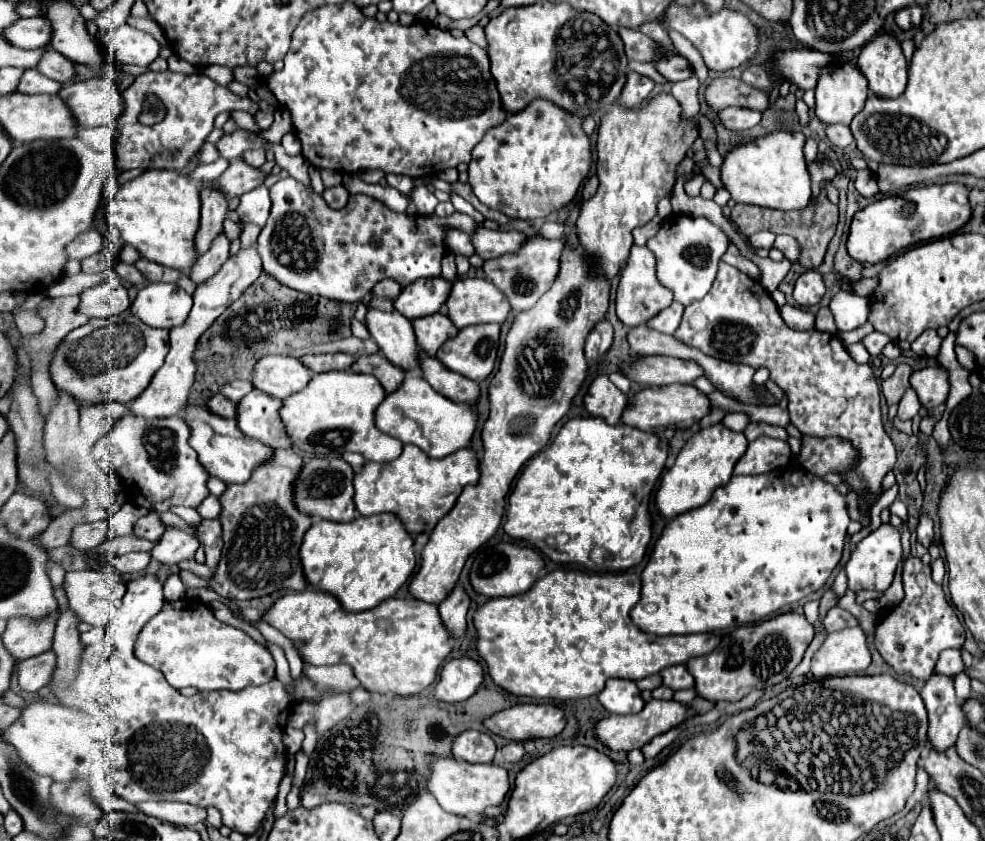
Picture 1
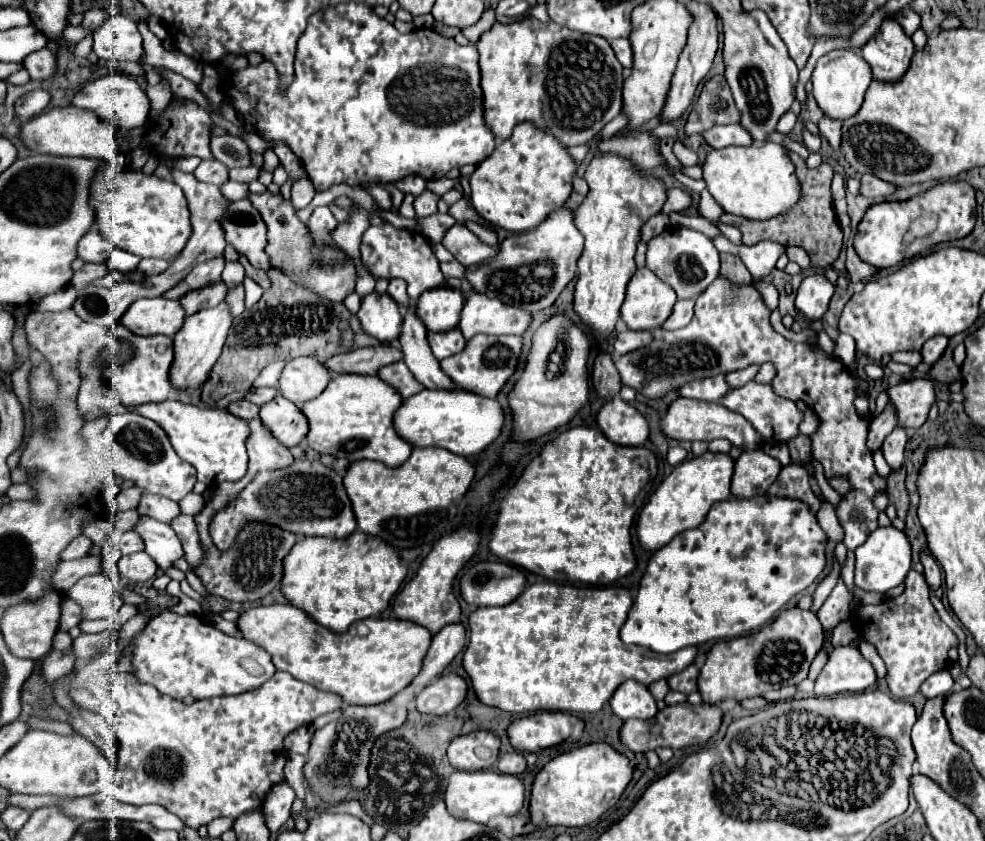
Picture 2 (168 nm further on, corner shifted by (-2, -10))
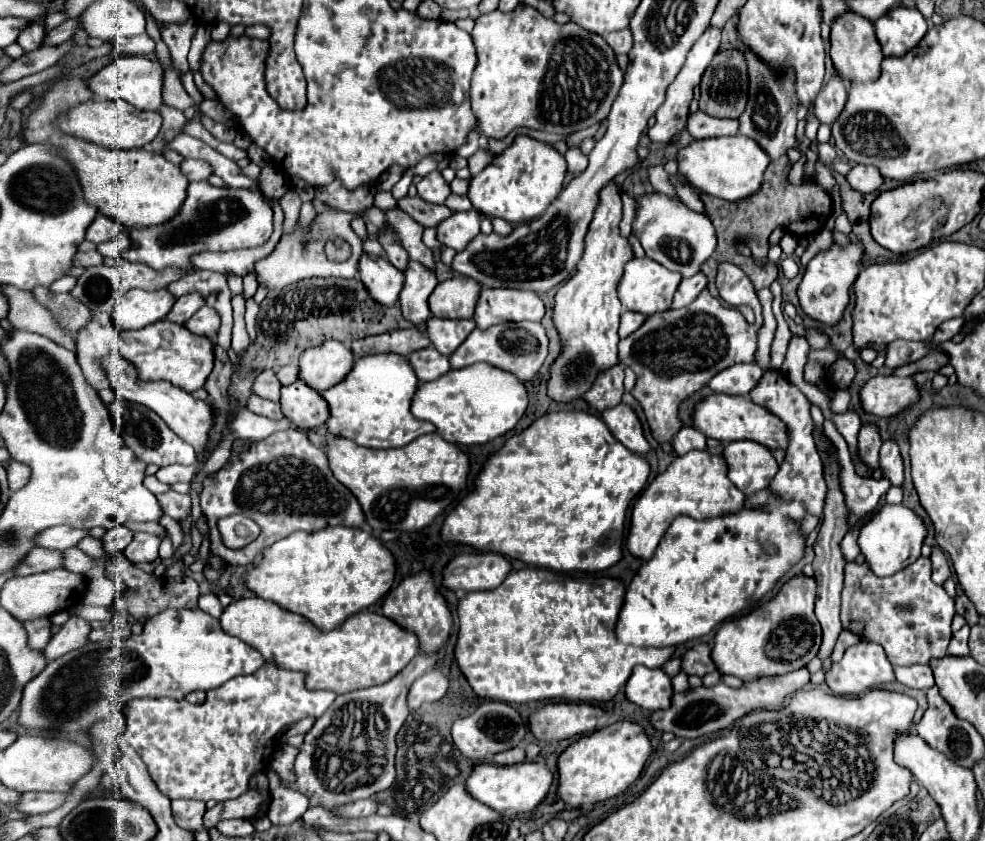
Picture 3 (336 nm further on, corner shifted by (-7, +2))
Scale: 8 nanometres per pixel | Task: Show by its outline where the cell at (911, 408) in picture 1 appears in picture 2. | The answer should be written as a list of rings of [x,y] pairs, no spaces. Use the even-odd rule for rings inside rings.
[[[894,428],[892,434],[882,444],[882,456],[892,468],[892,472],[898,472],[904,462],[904,446],[906,446],[906,434],[902,428]]]

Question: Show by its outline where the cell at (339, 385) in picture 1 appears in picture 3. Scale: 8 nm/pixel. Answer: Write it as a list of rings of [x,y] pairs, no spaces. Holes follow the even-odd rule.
[[[395,354],[383,356],[363,356],[355,360],[349,376],[339,384],[321,392],[323,400],[329,404],[327,432],[331,436],[347,438],[367,448],[401,448],[415,438],[435,432],[431,422],[413,418],[409,406],[411,396],[417,388],[417,376],[407,358]]]

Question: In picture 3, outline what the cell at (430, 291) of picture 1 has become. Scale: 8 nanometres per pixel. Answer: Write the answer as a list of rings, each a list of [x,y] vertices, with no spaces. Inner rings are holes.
[[[465,276],[449,278],[429,296],[431,314],[437,318],[473,318],[481,286]]]

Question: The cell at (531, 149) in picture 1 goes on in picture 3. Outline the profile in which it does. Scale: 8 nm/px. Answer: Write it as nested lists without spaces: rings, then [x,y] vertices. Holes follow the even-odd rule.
[[[519,134],[509,148],[493,158],[471,182],[469,182],[469,200],[475,210],[485,216],[499,216],[511,224],[523,224],[533,218],[539,218],[547,204],[557,198],[563,188],[567,174],[567,162],[559,150],[547,142],[539,142],[525,134]]]

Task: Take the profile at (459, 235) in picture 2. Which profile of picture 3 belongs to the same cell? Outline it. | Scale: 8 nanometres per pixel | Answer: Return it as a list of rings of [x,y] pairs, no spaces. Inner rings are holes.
[[[467,210],[467,212],[455,212],[451,218],[443,220],[437,226],[437,238],[457,252],[463,250],[477,234],[479,234],[479,212]]]

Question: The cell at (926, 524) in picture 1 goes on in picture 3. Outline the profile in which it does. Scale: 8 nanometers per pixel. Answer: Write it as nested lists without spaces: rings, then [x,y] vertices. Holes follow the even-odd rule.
[[[933,546],[931,562],[933,562],[933,582],[943,584],[951,576],[951,570],[949,570],[949,562],[939,546]]]

